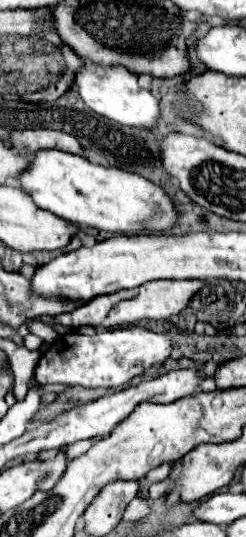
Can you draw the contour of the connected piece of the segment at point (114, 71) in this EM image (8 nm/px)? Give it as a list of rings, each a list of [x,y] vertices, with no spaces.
[[[84,63],[74,77],[72,87],[78,91],[78,95],[84,99],[84,103],[96,111],[98,115],[104,115],[106,119],[112,119],[120,125],[128,127],[152,127],[160,115],[158,101],[148,89],[142,89],[136,81],[138,77],[130,73],[128,69],[120,65],[98,65],[98,63]]]

